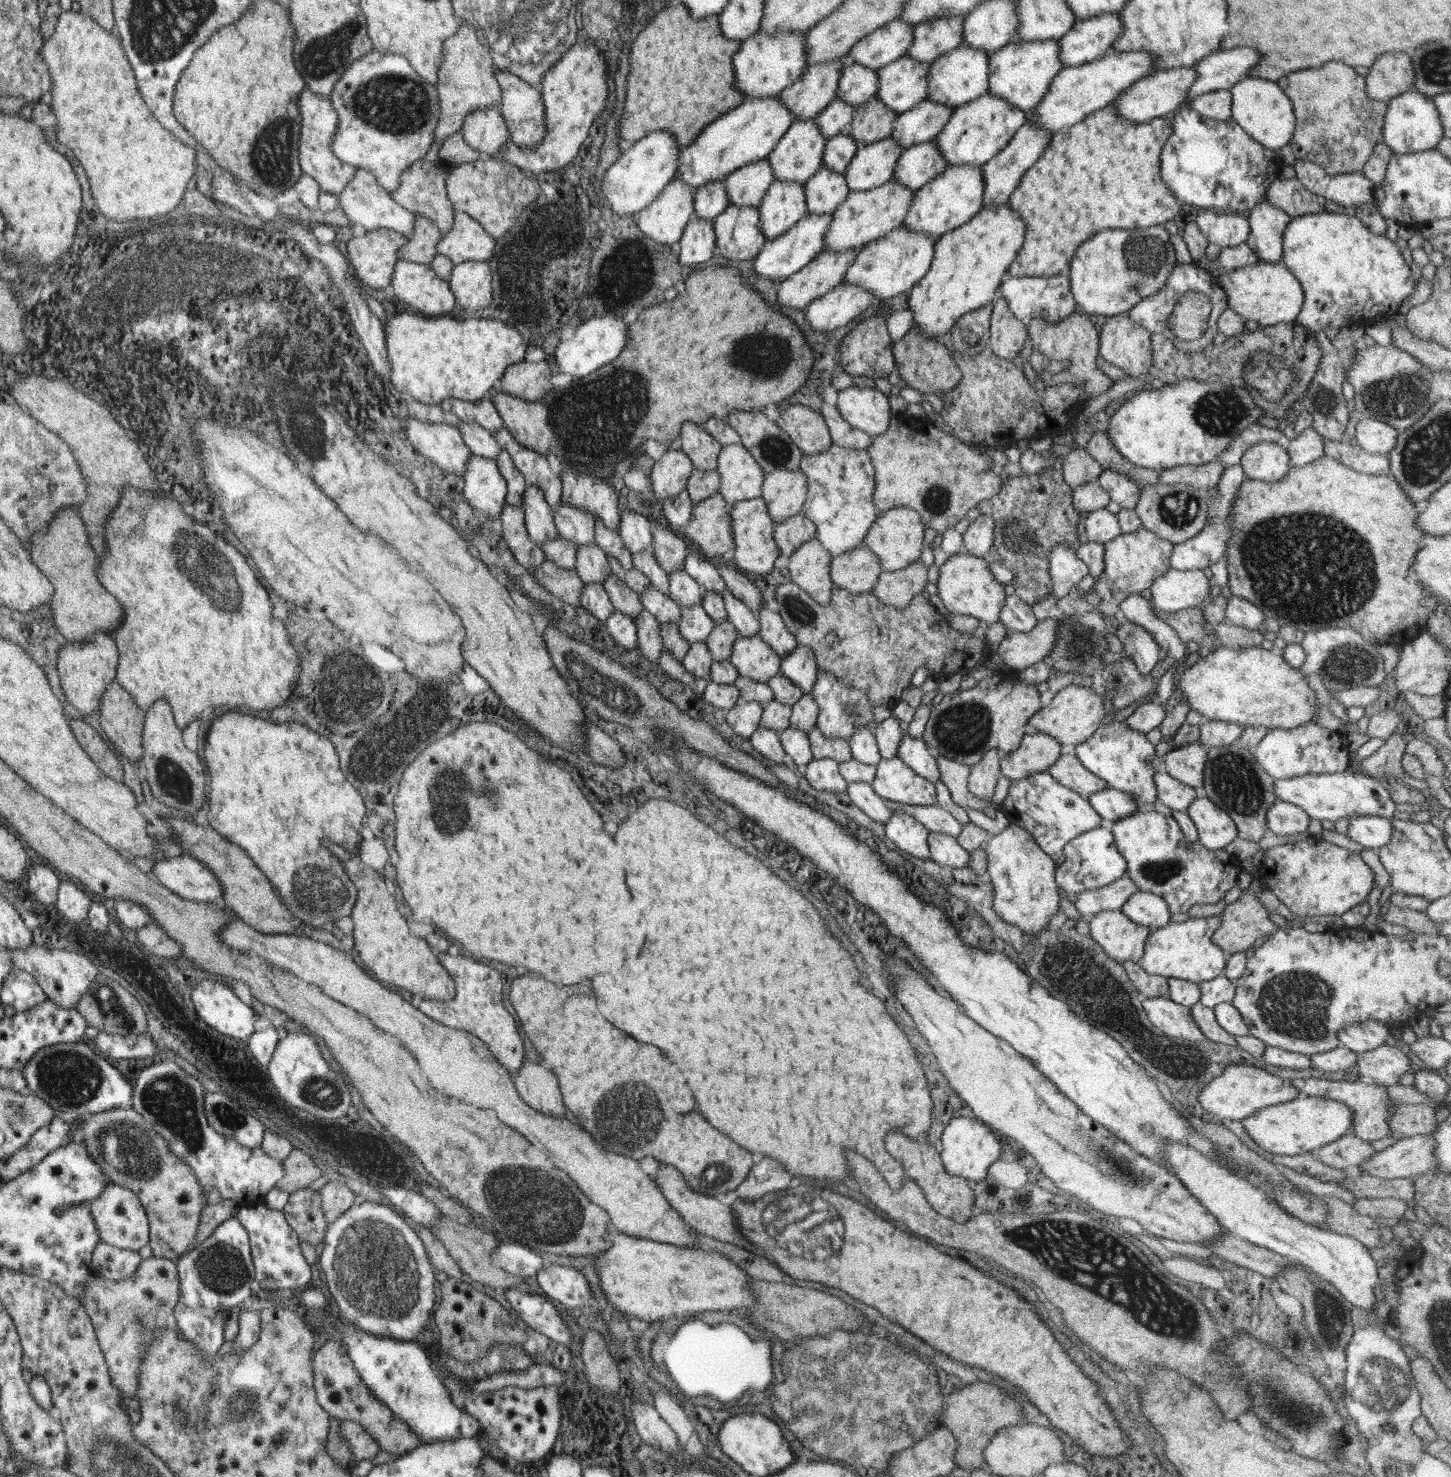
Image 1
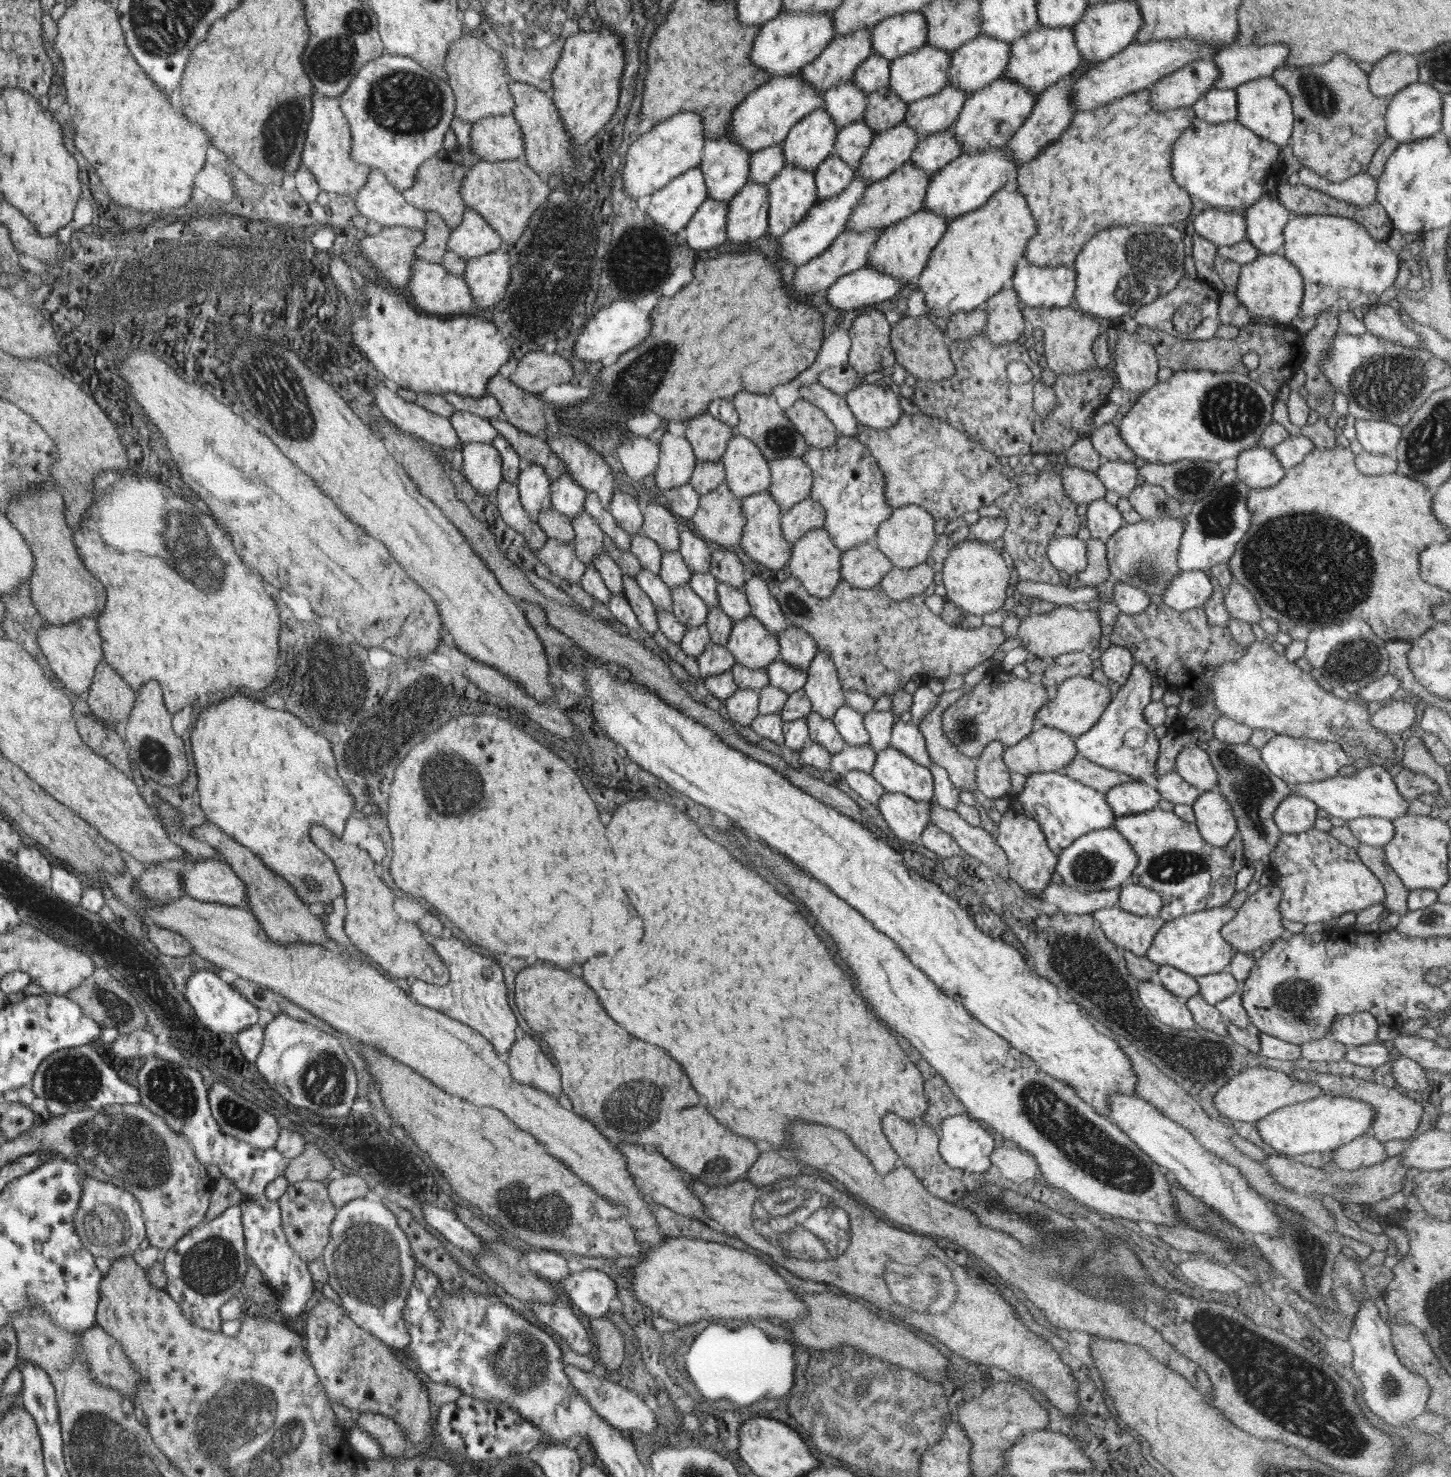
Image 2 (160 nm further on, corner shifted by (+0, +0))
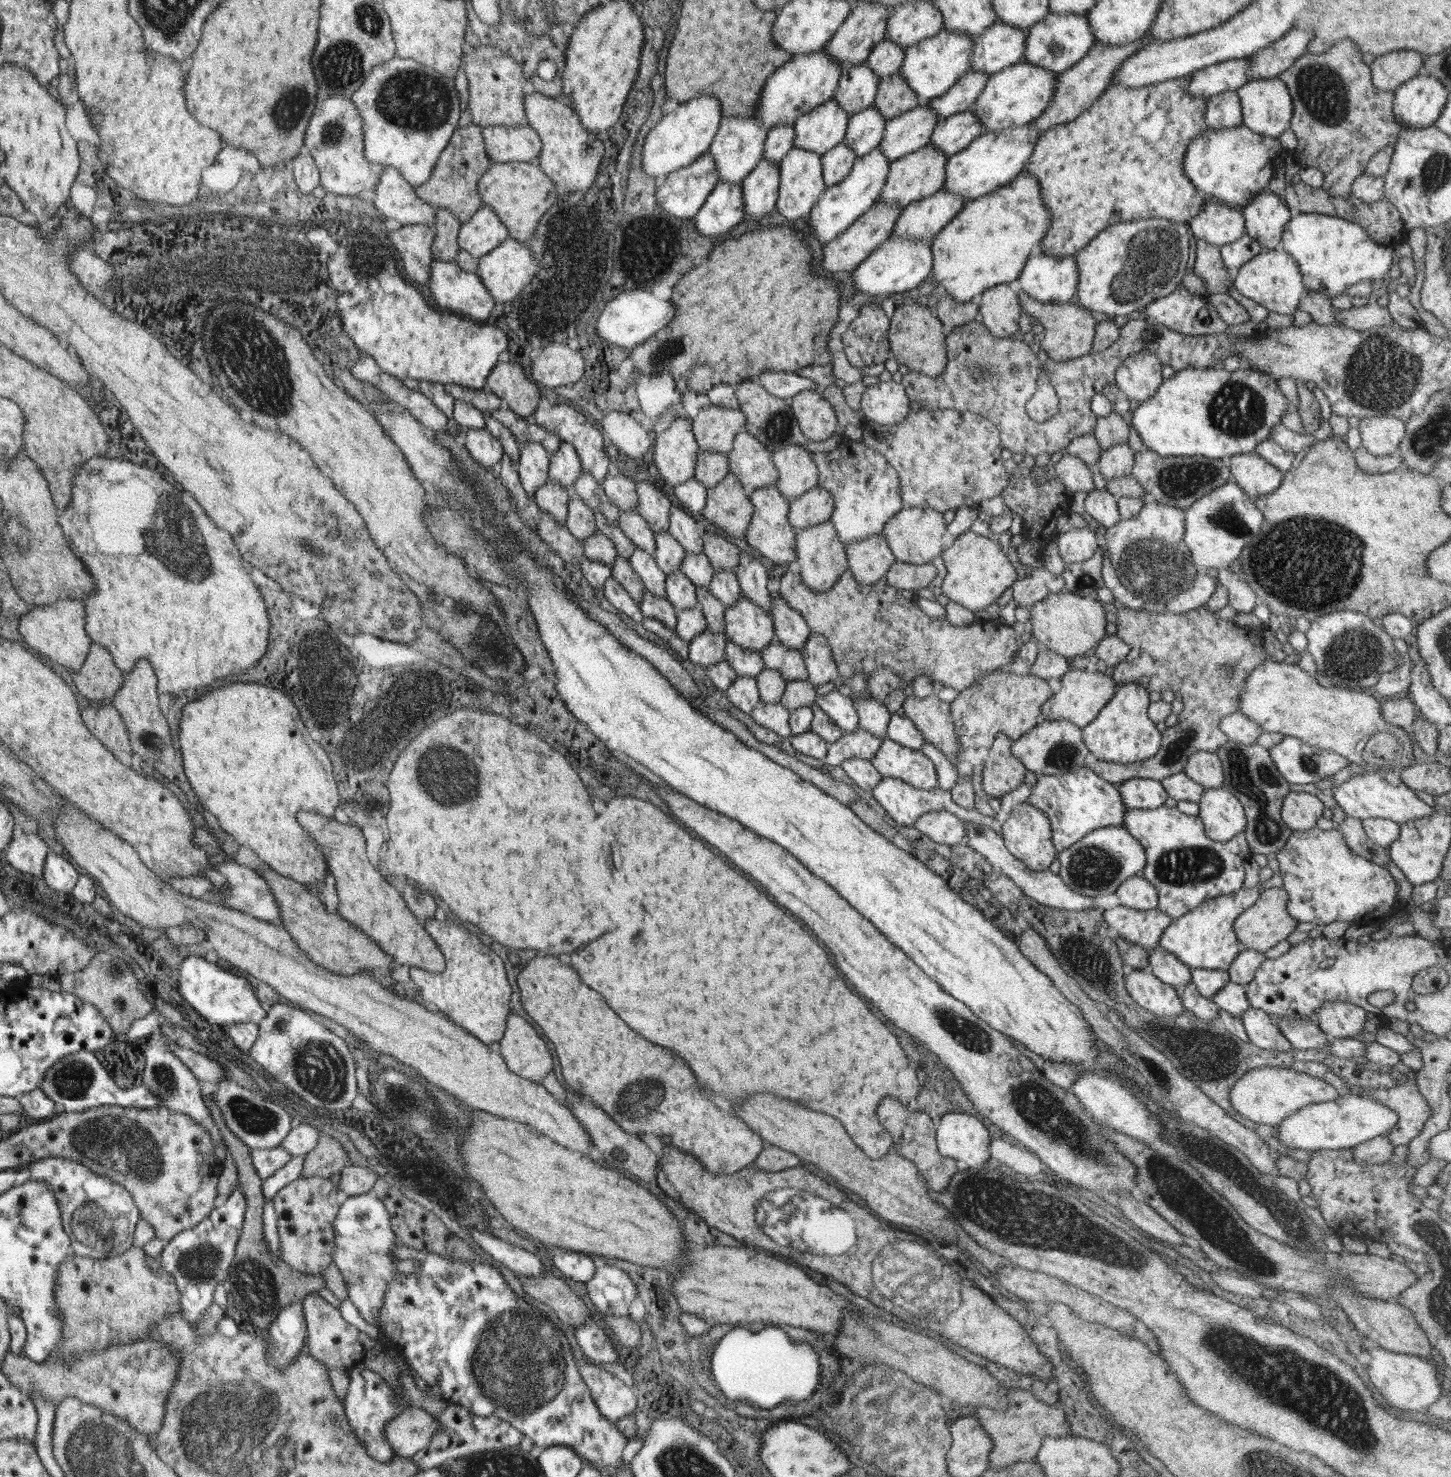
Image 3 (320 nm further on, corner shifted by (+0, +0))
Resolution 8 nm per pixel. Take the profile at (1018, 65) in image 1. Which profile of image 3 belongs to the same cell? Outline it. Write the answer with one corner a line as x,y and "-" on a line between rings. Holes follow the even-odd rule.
1049,11
1040,22
1033,24
1026,32
1024,57
1021,61
1048,69
1048,72
1054,72
1057,76
1077,64
1097,42
1091,22
1084,13
1058,14

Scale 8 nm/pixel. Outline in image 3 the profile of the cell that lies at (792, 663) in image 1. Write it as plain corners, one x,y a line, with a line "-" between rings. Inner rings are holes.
779,594
772,596
771,618
776,640
788,648
801,651
806,639
810,636
811,628
805,618
782,600

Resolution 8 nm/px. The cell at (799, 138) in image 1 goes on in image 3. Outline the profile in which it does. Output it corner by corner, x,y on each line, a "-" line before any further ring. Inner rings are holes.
828,100
810,113
800,116
793,124
794,147
800,147
822,156
833,146
845,140
851,116
842,110
836,100

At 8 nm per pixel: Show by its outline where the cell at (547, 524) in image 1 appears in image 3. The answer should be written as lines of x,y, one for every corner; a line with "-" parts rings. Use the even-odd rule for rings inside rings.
528,441
524,446
520,445
516,467
522,486
531,497
549,478
549,457
550,454
539,442

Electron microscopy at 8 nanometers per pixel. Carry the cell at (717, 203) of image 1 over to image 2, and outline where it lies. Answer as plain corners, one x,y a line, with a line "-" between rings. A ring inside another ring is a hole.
728,135
706,140
706,149
700,168
708,190
707,200
729,204
748,183
751,153

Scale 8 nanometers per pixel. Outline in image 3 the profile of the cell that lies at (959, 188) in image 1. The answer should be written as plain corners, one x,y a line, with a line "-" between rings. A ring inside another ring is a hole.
1029,124
981,134
964,150
948,158
943,189
969,201
1010,184
1024,172
1025,162
1032,156
1038,139
1039,132

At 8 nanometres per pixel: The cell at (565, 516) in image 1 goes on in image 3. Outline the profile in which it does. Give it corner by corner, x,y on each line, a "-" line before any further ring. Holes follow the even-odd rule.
561,442
549,457
549,478
560,483
568,492
573,492
573,482
583,470
581,460
572,443

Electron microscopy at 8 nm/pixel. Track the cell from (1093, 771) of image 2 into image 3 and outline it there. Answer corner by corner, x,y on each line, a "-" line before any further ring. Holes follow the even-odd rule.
1126,608
1118,610
1117,616
1115,635
1130,645
1130,652
1116,666
1114,683
1120,688
1128,683
1138,682
1147,688
1149,693
1172,690
1176,696
1180,696
1184,709
1179,714
1178,722
1161,732
1161,745
1155,755
1132,764
1098,761
1090,768
1094,769
1100,778
1117,786
1131,778
1151,778
1161,781
1167,776
1182,772
1191,754
1202,750
1216,753
1222,745
1228,744
1229,738
1220,728
1221,718
1239,710
1241,692
1245,690
1246,679
1270,655
1263,647
1263,630
1260,627
1240,627
1235,622
1213,616
1206,608
1178,613
1166,610
1165,614

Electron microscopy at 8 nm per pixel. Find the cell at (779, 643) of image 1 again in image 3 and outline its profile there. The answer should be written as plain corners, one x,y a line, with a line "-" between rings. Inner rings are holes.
742,550
736,573
744,598
752,600
771,616
772,596
766,587
768,571
761,560

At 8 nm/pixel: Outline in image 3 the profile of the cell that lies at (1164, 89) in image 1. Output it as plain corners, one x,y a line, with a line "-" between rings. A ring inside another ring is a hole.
1237,59
1222,62
1204,69
1194,70
1189,76
1186,92
1190,96
1210,97
1226,91
1238,91
1250,81
1250,60

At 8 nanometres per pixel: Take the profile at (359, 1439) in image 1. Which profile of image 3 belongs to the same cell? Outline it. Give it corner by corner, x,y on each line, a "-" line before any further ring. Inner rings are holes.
416,1406
404,1409
385,1428
385,1435
396,1450
396,1456
406,1458
427,1448
429,1440
432,1440
437,1432
437,1419

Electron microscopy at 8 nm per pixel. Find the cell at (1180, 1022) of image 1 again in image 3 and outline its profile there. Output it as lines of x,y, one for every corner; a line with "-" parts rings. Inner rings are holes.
1148,968
1128,969
1125,987
1134,1002
1154,1014
1174,1017
1184,1012
1175,987
1162,982

